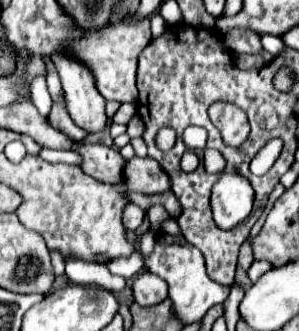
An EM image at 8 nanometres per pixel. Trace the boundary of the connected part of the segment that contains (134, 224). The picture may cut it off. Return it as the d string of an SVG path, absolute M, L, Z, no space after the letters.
M130 203L123 213L123 223L128 231L135 231L143 222L145 211Z

